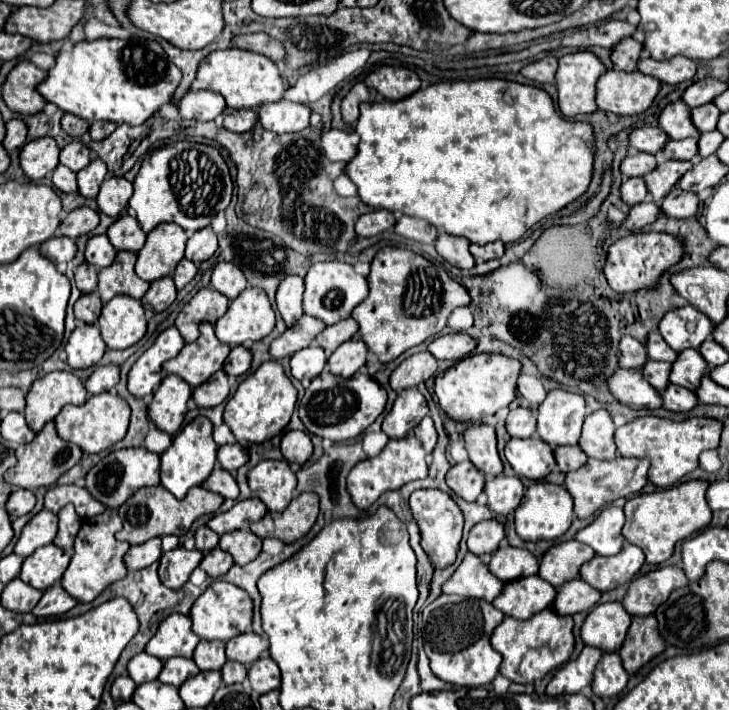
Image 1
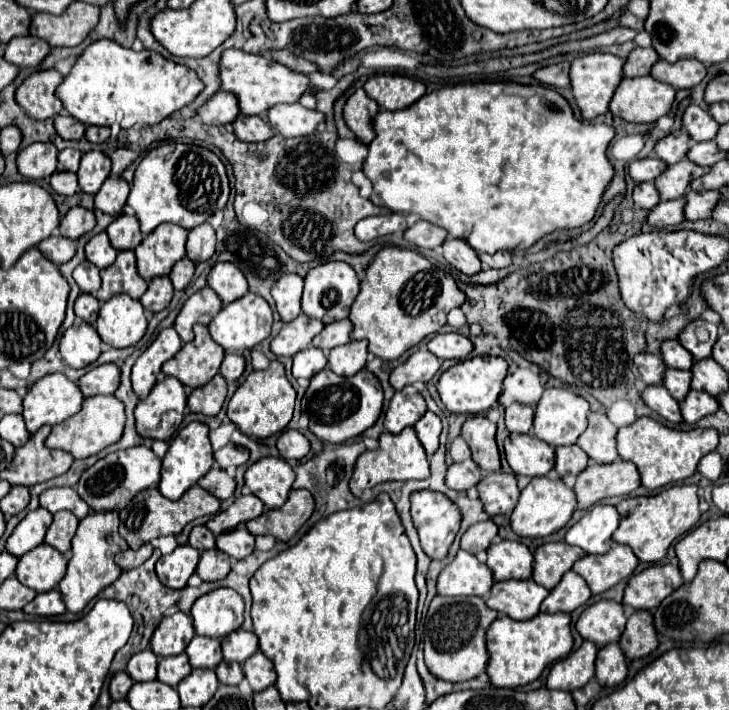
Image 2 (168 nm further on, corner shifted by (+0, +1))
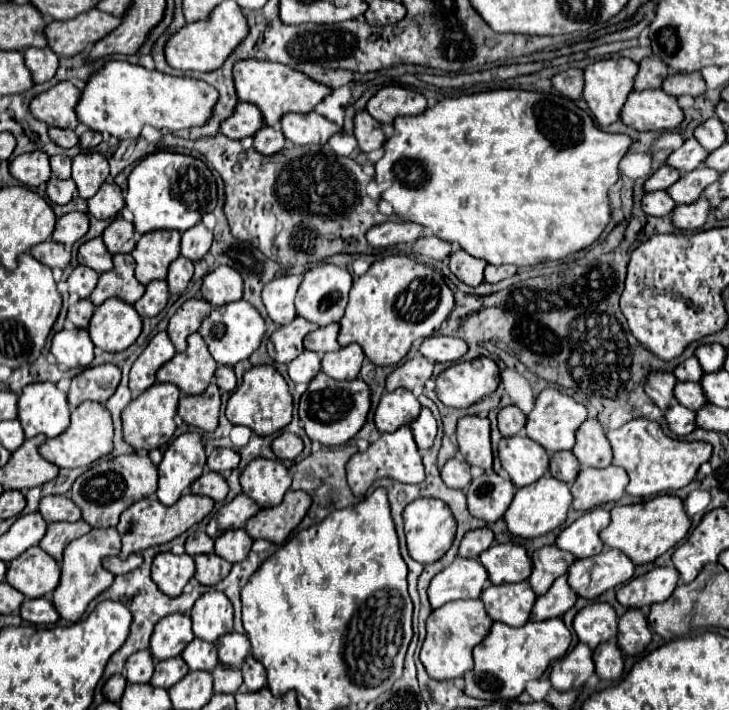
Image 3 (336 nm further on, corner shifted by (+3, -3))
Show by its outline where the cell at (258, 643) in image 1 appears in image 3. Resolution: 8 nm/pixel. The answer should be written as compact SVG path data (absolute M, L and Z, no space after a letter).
M230 632L216 642L216 648L218 648L218 658L222 664L240 668L246 656L250 654L250 640L246 634Z

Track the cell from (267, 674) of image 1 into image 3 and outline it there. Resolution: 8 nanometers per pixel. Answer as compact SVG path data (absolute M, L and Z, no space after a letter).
M248 656L246 660L244 660L244 664L242 664L242 674L244 674L244 684L248 686L248 690L250 692L256 692L256 690L260 690L262 686L266 686L266 670L264 670L264 666L256 660L256 658L252 658L252 656Z

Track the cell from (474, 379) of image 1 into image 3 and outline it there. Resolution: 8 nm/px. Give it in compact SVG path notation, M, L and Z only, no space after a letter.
M492 358L458 362L436 378L436 394L444 406L468 408L490 396L500 384L498 364Z

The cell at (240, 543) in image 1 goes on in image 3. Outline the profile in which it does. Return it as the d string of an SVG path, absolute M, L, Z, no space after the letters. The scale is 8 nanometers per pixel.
M242 528L228 530L214 540L214 552L224 560L228 560L230 564L242 562L248 556L250 546L252 546L252 538Z

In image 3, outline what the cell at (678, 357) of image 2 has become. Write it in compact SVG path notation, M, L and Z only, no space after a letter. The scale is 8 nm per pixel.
M692 356L684 362L680 362L676 368L674 368L674 376L682 382L682 380L690 380L690 382L700 382L702 378L702 368L698 364L698 360Z

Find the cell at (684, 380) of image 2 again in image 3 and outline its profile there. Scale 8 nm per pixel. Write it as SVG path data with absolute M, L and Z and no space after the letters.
M678 382L674 386L674 398L686 406L688 410L698 410L702 404L706 404L704 392L700 388L700 384L690 384L690 382Z

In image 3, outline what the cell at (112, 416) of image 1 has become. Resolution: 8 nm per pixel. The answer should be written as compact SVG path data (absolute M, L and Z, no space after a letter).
M84 402L80 404L70 418L70 426L66 432L62 432L56 438L48 438L38 452L52 464L60 466L60 468L78 468L78 466L88 466L92 462L96 462L98 458L106 456L112 452L112 438L114 438L114 424L112 424L112 416L106 410L106 406L102 404L94 404L94 402Z

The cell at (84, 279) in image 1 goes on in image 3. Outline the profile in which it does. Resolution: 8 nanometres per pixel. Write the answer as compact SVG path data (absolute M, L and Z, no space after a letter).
M76 266L72 274L68 276L68 290L70 294L78 294L78 298L88 298L98 282L98 272L86 268L86 266Z

